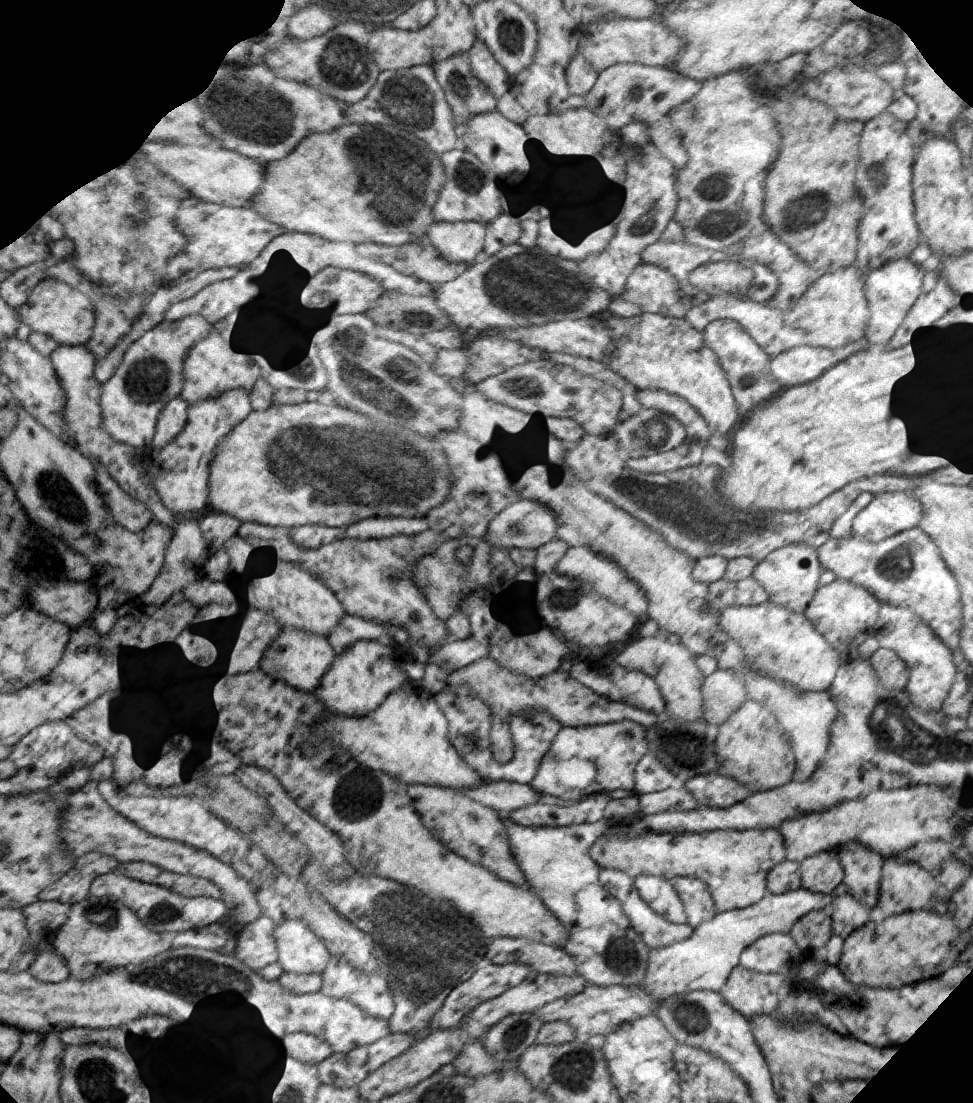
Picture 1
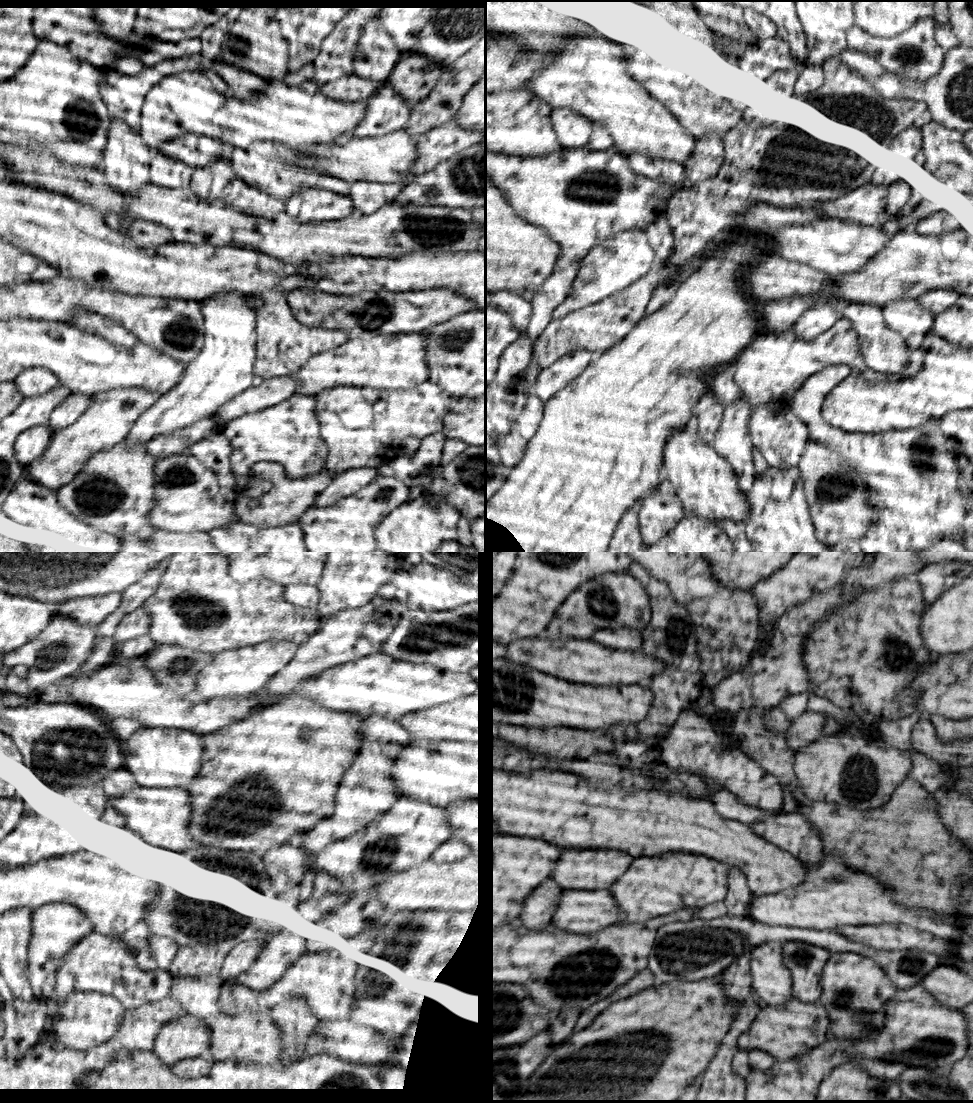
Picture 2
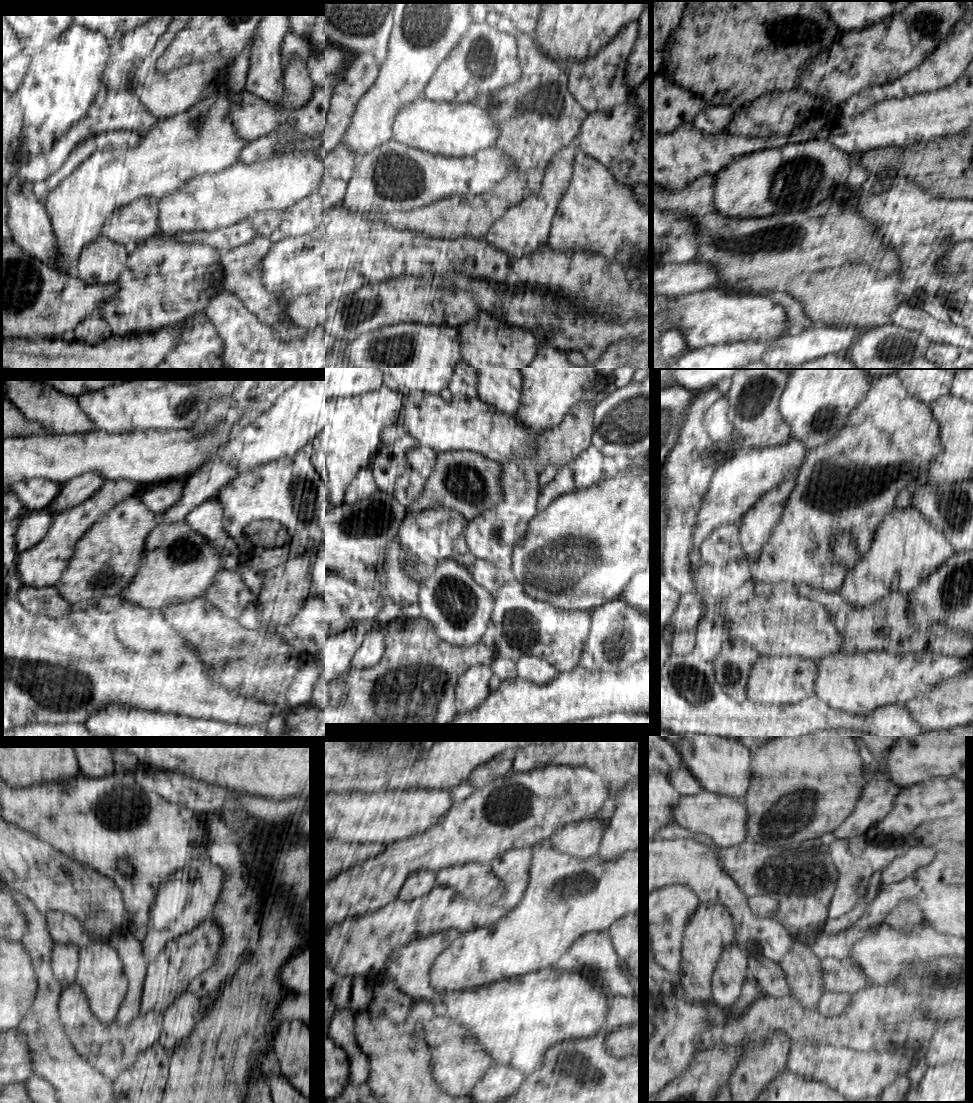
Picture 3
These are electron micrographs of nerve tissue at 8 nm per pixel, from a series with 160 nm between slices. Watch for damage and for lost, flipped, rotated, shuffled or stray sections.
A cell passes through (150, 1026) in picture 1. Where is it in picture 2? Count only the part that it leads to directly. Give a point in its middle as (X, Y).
(440, 106)

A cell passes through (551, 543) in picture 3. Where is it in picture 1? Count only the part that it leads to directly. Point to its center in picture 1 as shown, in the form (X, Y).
(293, 465)

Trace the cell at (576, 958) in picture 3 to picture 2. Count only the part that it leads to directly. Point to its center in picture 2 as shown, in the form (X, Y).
(966, 426)

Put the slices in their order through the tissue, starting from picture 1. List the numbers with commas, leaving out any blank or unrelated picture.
1, 2, 3

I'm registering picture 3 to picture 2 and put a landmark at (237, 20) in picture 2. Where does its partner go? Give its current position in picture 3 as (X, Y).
(135, 72)

